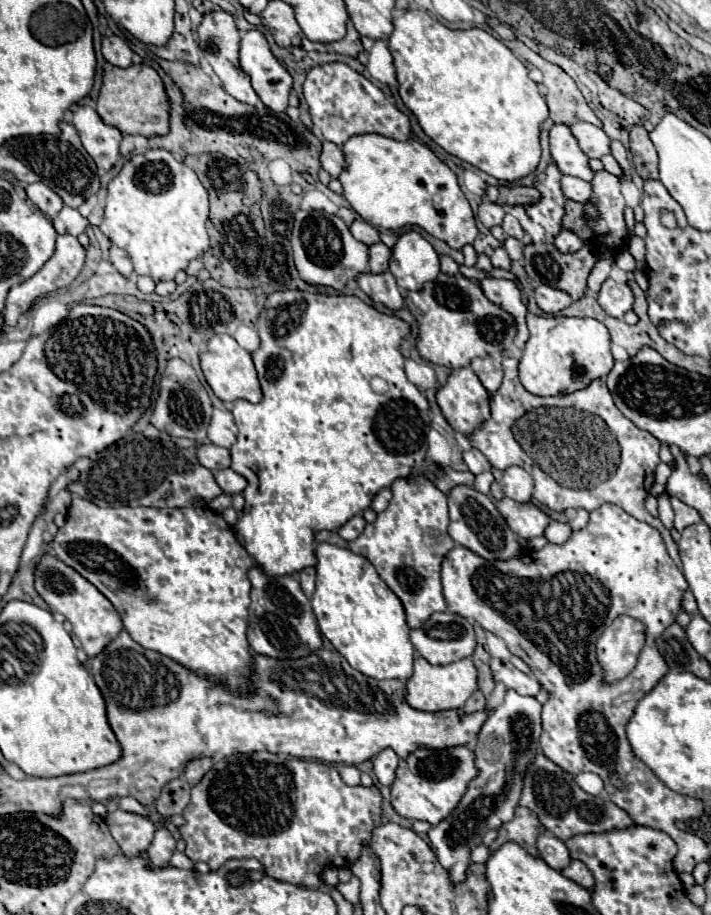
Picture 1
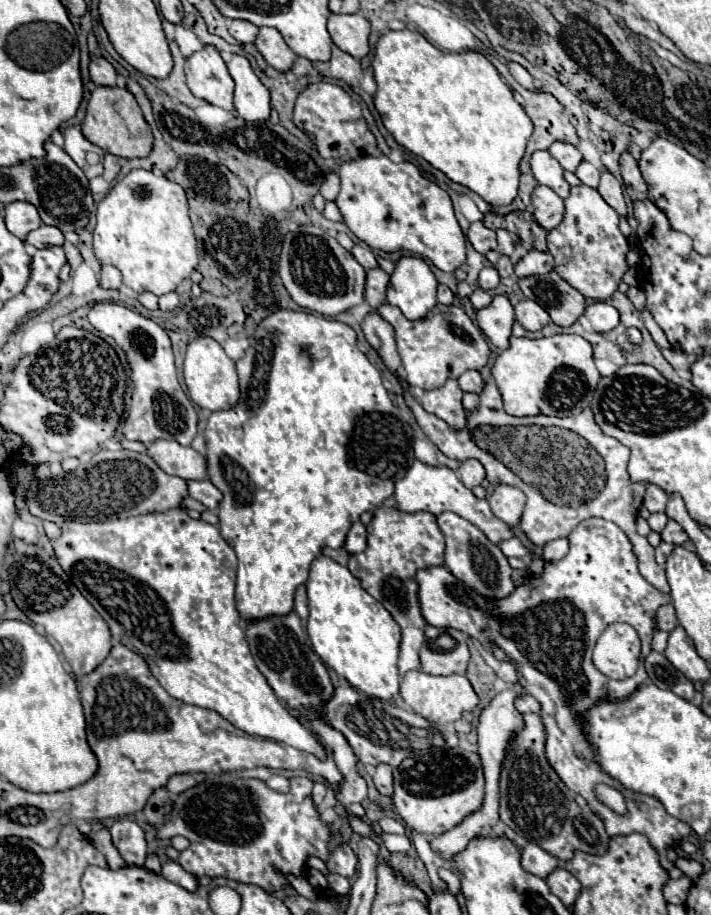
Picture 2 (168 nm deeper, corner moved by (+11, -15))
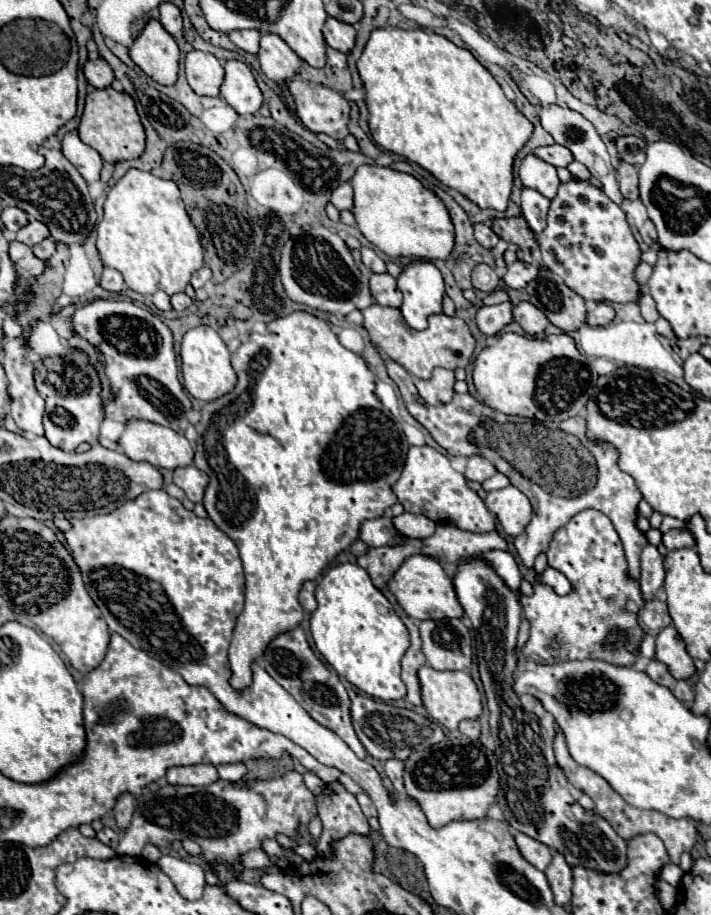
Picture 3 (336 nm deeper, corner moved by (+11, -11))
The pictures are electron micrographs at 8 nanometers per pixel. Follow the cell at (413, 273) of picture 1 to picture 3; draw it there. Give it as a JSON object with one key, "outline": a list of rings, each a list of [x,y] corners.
{"outline":[[[411,262],[397,278],[403,294],[401,314],[415,330],[427,328],[427,318],[441,314],[445,284],[441,272],[431,262]]]}

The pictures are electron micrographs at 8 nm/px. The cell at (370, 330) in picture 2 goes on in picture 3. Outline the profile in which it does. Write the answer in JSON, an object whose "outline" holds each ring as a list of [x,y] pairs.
{"outline":[[[387,360],[387,372],[399,386],[411,416],[429,430],[441,448],[445,448],[451,456],[477,454],[491,460],[495,468],[531,500],[533,518],[525,532],[513,542],[525,568],[531,568],[535,558],[549,548],[555,530],[567,524],[577,512],[595,508],[611,518],[621,538],[629,578],[639,578],[639,556],[647,546],[645,534],[635,526],[641,492],[635,486],[635,480],[619,470],[615,448],[607,444],[599,446],[585,438],[585,420],[581,416],[569,418],[561,424],[541,424],[531,418],[495,412],[469,394],[455,394],[447,404],[427,406],[419,400],[421,396],[415,388],[415,380],[403,366]]]}

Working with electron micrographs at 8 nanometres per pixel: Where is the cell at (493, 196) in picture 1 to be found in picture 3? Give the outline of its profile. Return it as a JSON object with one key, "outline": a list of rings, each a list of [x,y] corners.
{"outline":[[[521,216],[519,218],[493,220],[493,232],[509,244],[517,244],[519,248],[527,248],[527,250],[537,248],[535,234],[529,230],[527,222]]]}

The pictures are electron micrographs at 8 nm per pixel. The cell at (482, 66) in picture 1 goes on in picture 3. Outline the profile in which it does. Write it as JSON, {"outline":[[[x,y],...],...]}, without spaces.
{"outline":[[[377,28],[371,32],[369,42],[361,54],[361,58],[357,60],[357,70],[365,88],[365,102],[367,102],[367,110],[369,110],[369,130],[371,130],[371,138],[377,146],[385,148],[387,152],[399,154],[415,164],[419,164],[421,168],[425,168],[427,172],[431,172],[441,184],[445,184],[447,188],[453,188],[457,192],[461,192],[465,198],[469,198],[473,204],[477,204],[479,208],[493,208],[499,212],[505,212],[509,196],[511,196],[511,188],[513,188],[513,160],[515,154],[525,146],[525,142],[529,140],[531,132],[533,132],[533,124],[515,108],[515,104],[511,100],[505,98],[501,86],[495,82],[495,78],[491,76],[491,72],[467,50],[467,48],[459,48],[455,46],[451,40],[447,40],[445,36],[439,36],[431,30],[403,30],[403,28]]]}

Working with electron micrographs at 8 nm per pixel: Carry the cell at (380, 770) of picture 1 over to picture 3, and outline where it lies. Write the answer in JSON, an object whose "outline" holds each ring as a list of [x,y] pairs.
{"outline":[[[387,760],[385,762],[385,774],[393,782],[395,790],[399,794],[403,794],[405,792],[405,788],[403,788],[403,762],[401,760]]]}

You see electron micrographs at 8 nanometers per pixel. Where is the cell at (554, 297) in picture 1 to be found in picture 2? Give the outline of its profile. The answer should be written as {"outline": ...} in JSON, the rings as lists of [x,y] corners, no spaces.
{"outline":[[[521,300],[515,306],[515,316],[521,322],[521,326],[529,332],[539,332],[543,326],[547,326],[551,322],[549,314],[533,300]]]}

